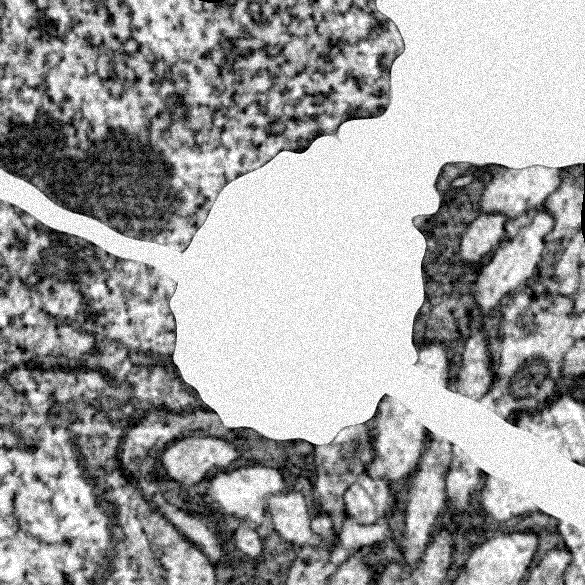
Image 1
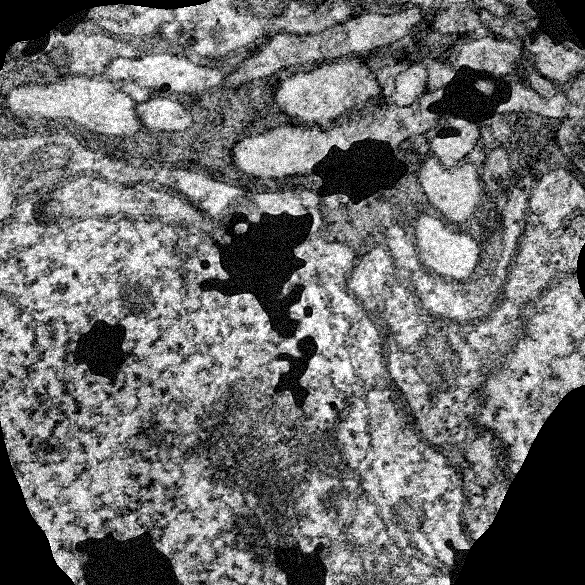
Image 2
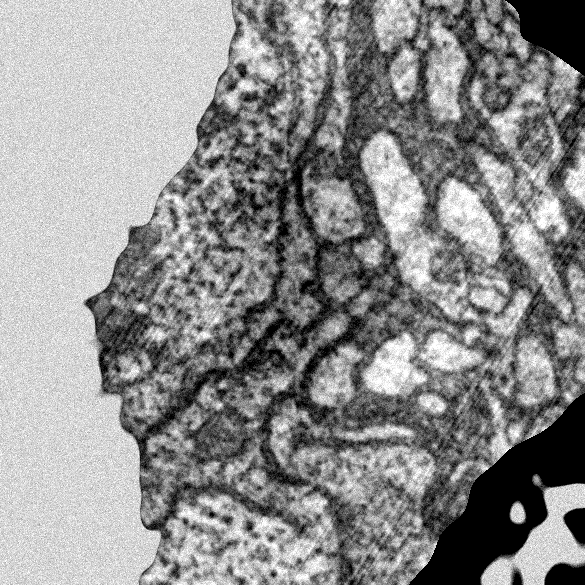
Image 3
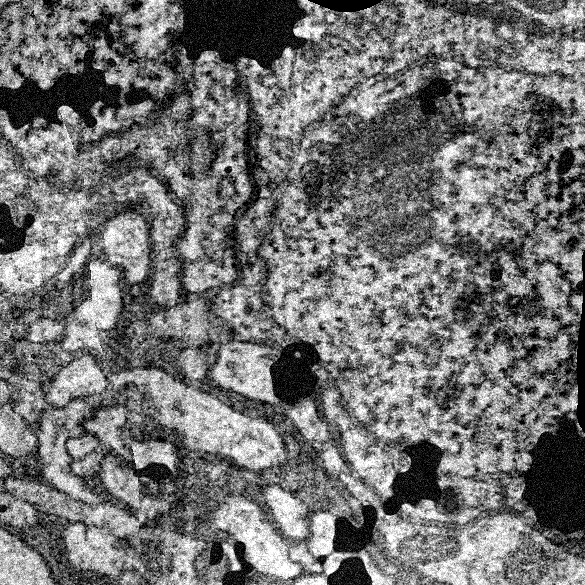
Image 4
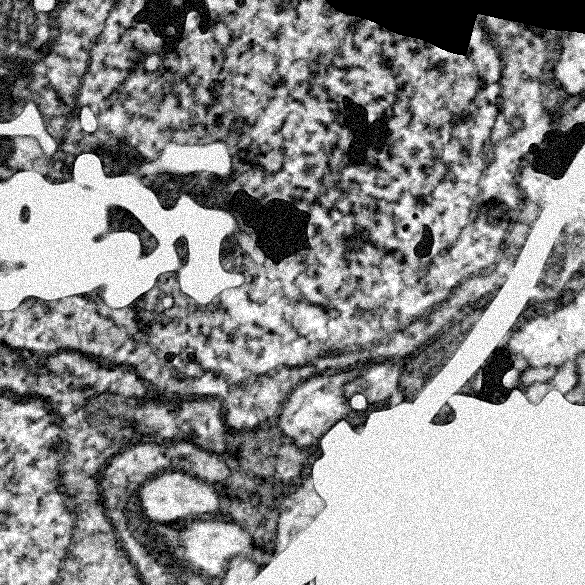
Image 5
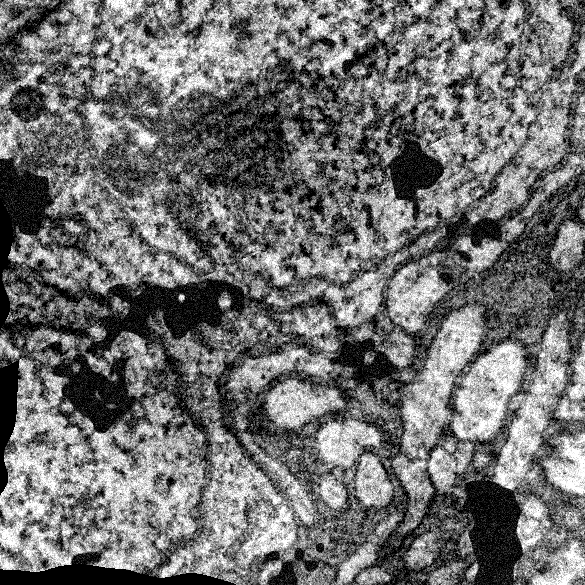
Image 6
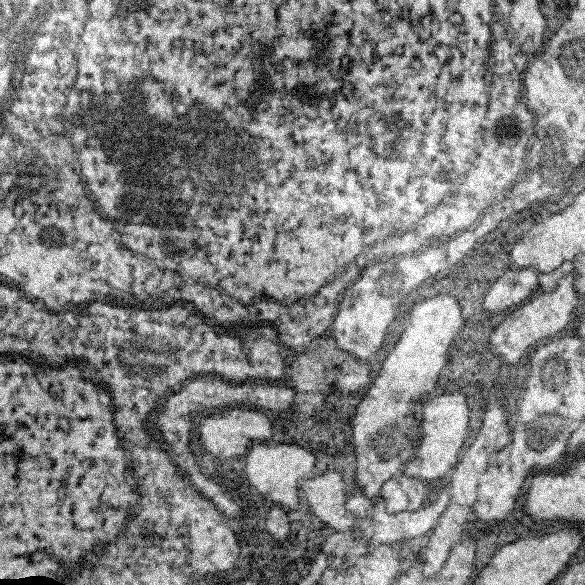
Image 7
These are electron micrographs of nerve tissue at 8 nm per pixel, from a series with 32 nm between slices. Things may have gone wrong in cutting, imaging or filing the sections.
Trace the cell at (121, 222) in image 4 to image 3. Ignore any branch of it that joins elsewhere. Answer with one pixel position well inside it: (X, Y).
(333, 385)

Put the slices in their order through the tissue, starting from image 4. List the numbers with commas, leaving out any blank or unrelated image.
4, 7, 3, 1, 2, 5, 6

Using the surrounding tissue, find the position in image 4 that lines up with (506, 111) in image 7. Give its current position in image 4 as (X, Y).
(468, 497)

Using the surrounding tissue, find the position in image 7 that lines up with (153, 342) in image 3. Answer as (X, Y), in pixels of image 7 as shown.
(177, 243)

